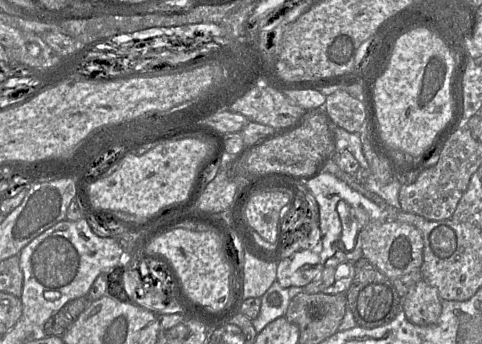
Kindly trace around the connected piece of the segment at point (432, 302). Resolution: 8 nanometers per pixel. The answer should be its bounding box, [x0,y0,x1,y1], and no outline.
[401,279,442,326]

